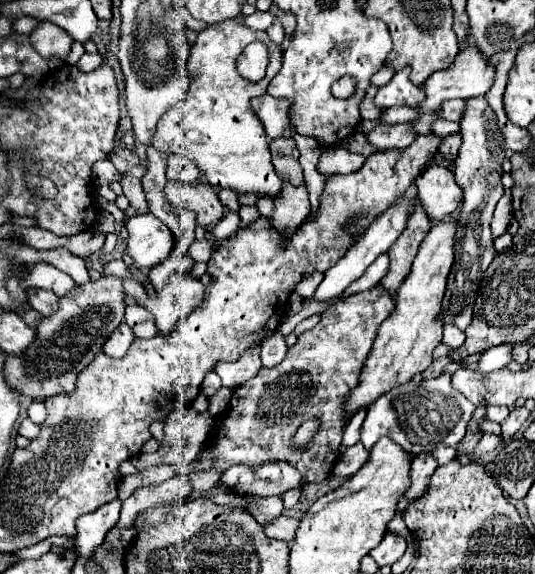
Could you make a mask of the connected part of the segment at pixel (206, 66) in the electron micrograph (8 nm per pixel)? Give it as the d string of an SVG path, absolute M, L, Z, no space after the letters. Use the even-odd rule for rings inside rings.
M226 20L202 30L192 46L192 56L188 62L190 90L186 100L162 116L152 146L194 160L204 172L204 178L216 188L232 188L238 194L254 192L256 196L276 196L280 192L282 180L270 162L268 136L258 116L250 110L250 100L254 96L266 94L266 86L270 78L278 74L280 62L282 52L266 32L252 30L248 26L236 24L234 20ZM254 40L264 42L270 54L266 76L260 82L250 82L236 70L236 58L242 54L246 44Z

